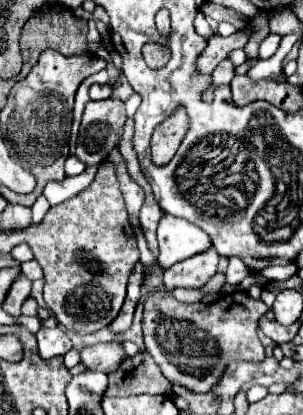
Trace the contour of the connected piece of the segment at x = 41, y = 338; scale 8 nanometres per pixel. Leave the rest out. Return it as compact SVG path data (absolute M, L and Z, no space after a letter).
M58 326L56 328L40 328L38 332L38 348L42 358L54 358L54 356L64 356L68 350L72 350L72 342L62 332Z

